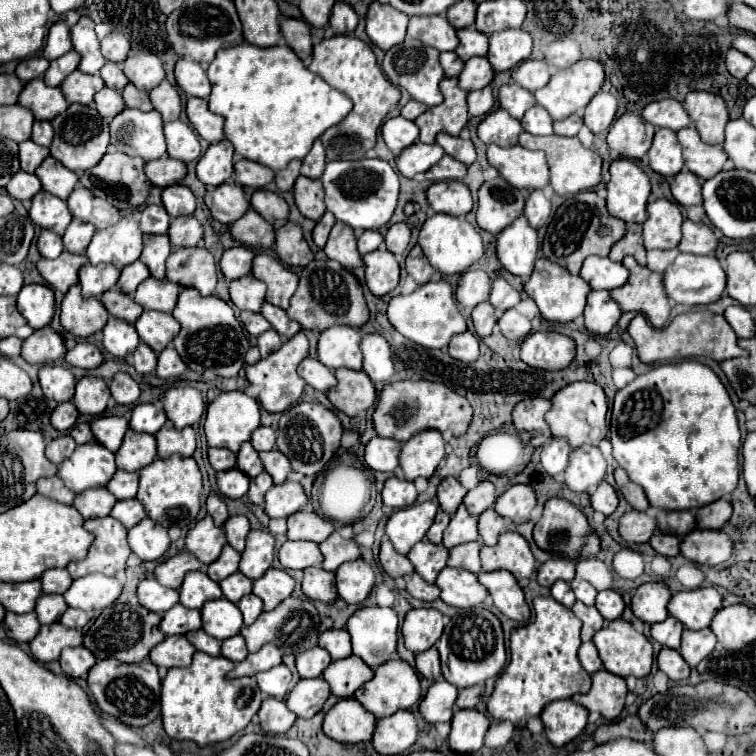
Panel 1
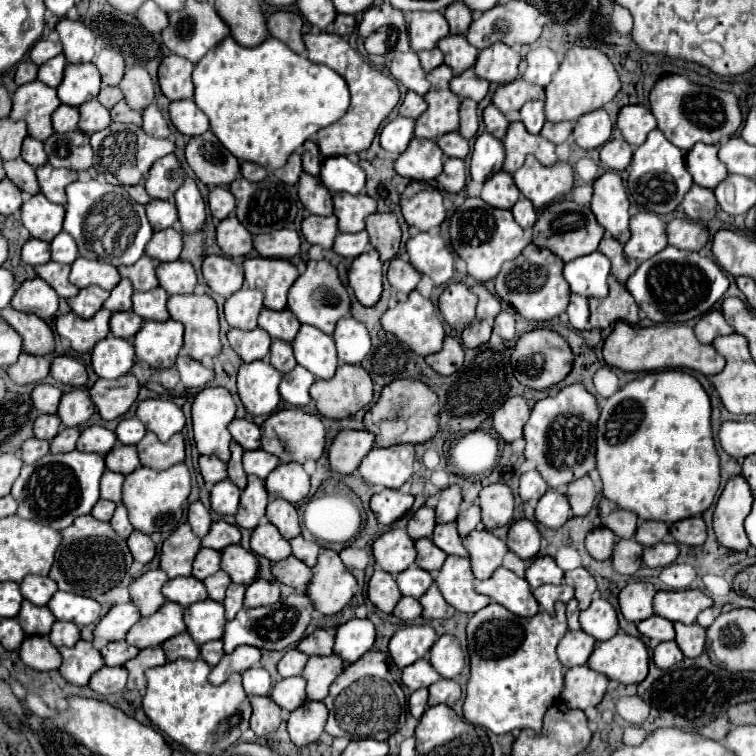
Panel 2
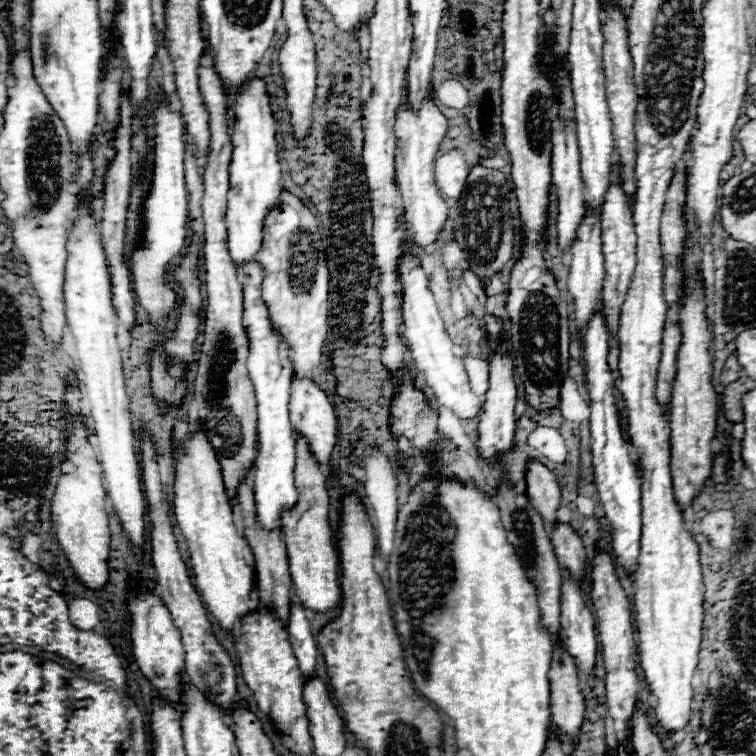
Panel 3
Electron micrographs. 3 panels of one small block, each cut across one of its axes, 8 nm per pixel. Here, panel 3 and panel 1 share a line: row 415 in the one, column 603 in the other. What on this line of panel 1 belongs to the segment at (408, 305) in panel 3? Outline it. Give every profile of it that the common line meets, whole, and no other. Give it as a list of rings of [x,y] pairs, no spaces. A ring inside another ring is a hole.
[[[580,446],[572,450],[568,470],[564,472],[564,482],[574,492],[594,490],[606,474],[606,460],[598,446]]]

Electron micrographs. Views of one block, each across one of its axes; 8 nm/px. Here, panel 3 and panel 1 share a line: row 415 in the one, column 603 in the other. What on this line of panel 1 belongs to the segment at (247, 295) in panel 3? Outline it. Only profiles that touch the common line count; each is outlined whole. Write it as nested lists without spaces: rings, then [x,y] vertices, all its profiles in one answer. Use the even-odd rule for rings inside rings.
[[[592,256],[584,260],[580,276],[590,284],[592,290],[612,290],[626,284],[628,270],[620,262],[612,262],[610,258]]]

